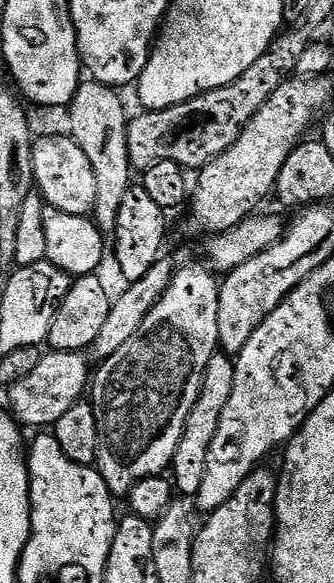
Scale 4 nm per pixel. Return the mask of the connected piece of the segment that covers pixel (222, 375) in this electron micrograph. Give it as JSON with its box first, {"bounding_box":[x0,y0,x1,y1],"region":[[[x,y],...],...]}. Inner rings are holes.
{"bounding_box":[170,353,235,497],"region":[[[223,353],[212,355],[210,365],[206,365],[198,401],[194,401],[194,409],[190,409],[190,417],[186,417],[186,425],[182,429],[182,441],[178,441],[178,449],[174,453],[170,468],[170,478],[175,490],[181,496],[194,497],[198,489],[202,489],[202,476],[206,473],[206,456],[210,454],[214,433],[218,433],[218,421],[222,421],[222,409],[226,409],[226,401],[230,401],[230,393],[234,393],[235,372],[233,356]]]}

